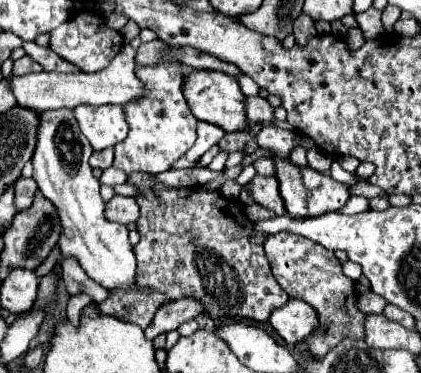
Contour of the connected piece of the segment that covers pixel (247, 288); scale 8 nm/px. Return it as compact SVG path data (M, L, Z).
M129 173L127 183L137 189L137 203L141 207L141 217L137 221L137 233L139 243L135 245L135 257L137 257L137 283L143 287L155 289L157 295L153 299L145 295L143 291L111 291L111 297L103 303L99 303L99 309L103 315L117 317L127 323L135 323L141 329L147 329L147 325L153 321L155 311L165 301L173 301L185 295L193 295L205 303L205 309L211 319L239 319L247 317L253 321L267 321L271 311L275 307L285 305L289 299L287 293L279 287L275 281L269 261L263 253L263 241L267 239L265 233L255 233L255 221L251 221L243 205L239 201L227 199L221 191L203 189L203 187L189 187L189 189L175 189L169 185L163 185L153 179L151 173Z

